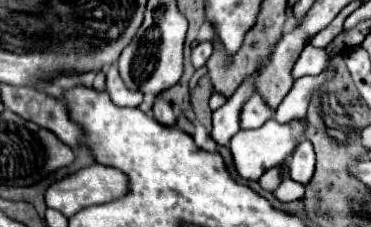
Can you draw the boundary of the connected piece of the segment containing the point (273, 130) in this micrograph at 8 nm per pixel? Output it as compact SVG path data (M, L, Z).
M270 118L260 128L240 130L238 134L234 134L234 138L230 140L230 152L232 152L234 166L240 172L240 176L246 180L258 180L268 168L278 166L284 158L294 154L294 150L298 148L298 144L302 142L306 134L306 126L308 126L306 118L296 118L286 124L274 122L274 118Z

